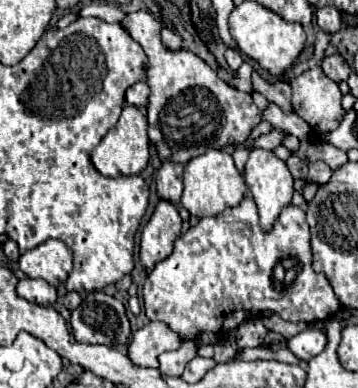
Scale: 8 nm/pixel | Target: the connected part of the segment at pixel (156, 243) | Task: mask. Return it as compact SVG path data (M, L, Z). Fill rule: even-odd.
M159 200L153 216L141 232L141 262L145 270L165 260L173 252L173 242L181 234L181 216L173 202Z

